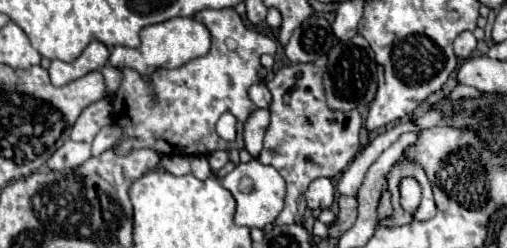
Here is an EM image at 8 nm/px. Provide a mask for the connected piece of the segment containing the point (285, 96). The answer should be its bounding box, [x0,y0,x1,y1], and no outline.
[258,64,362,226]

